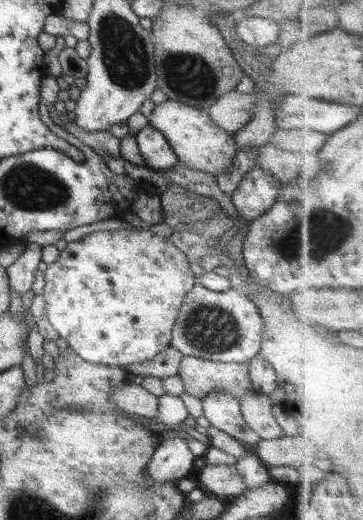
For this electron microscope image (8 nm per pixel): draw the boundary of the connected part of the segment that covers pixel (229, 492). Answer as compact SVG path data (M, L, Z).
M206 464L199 474L200 487L205 494L230 501L247 490L243 476L237 472L236 464Z

